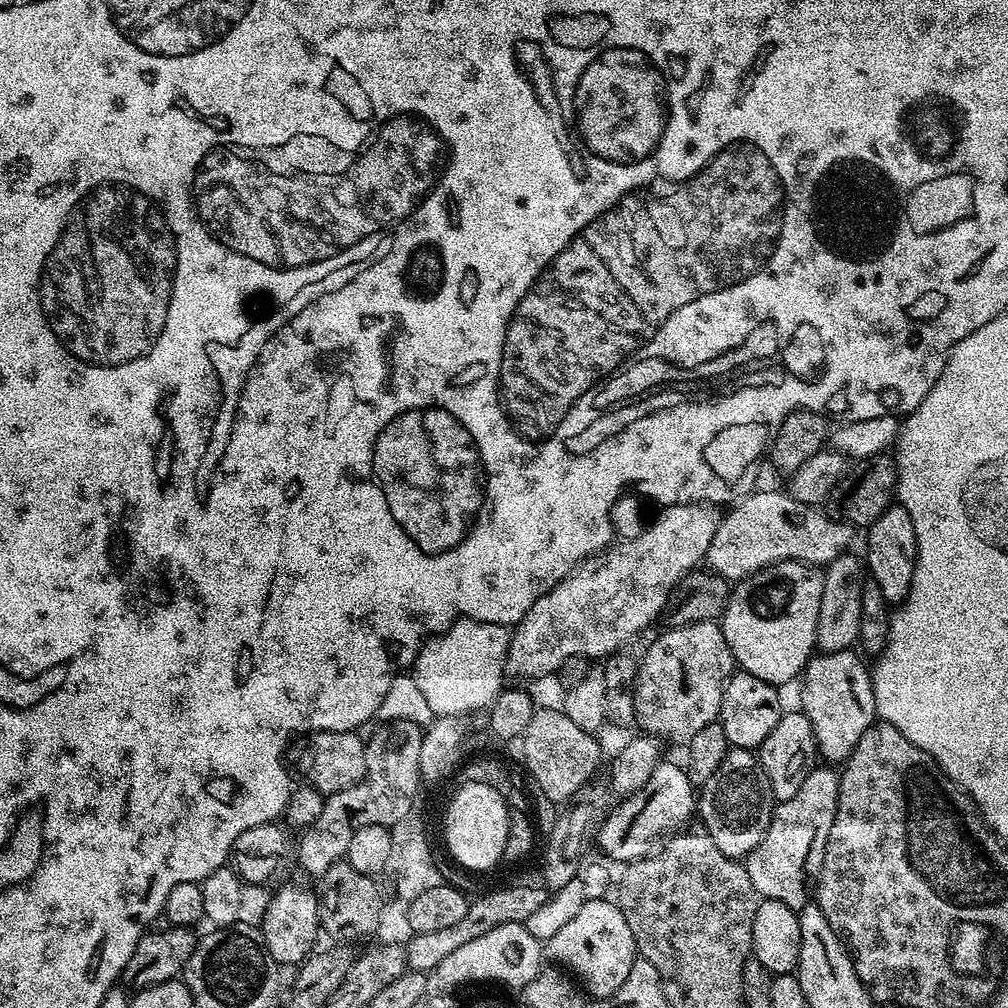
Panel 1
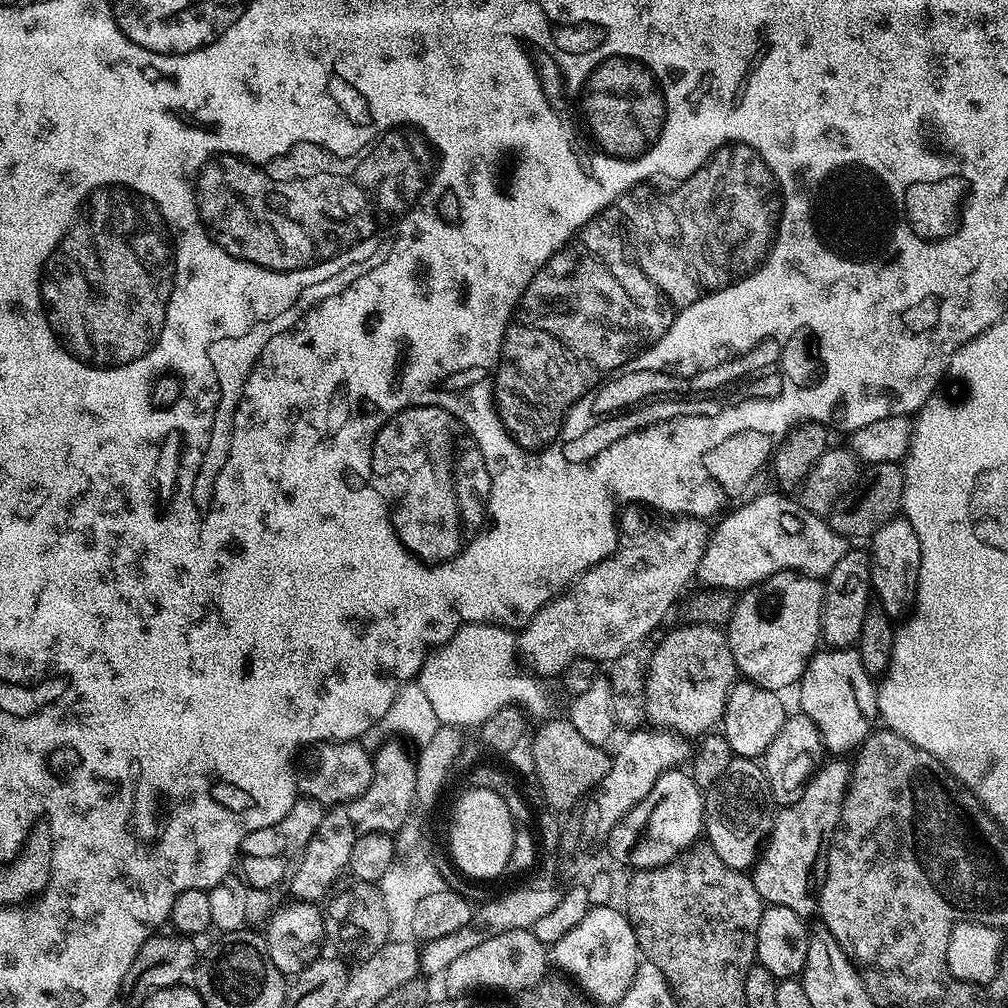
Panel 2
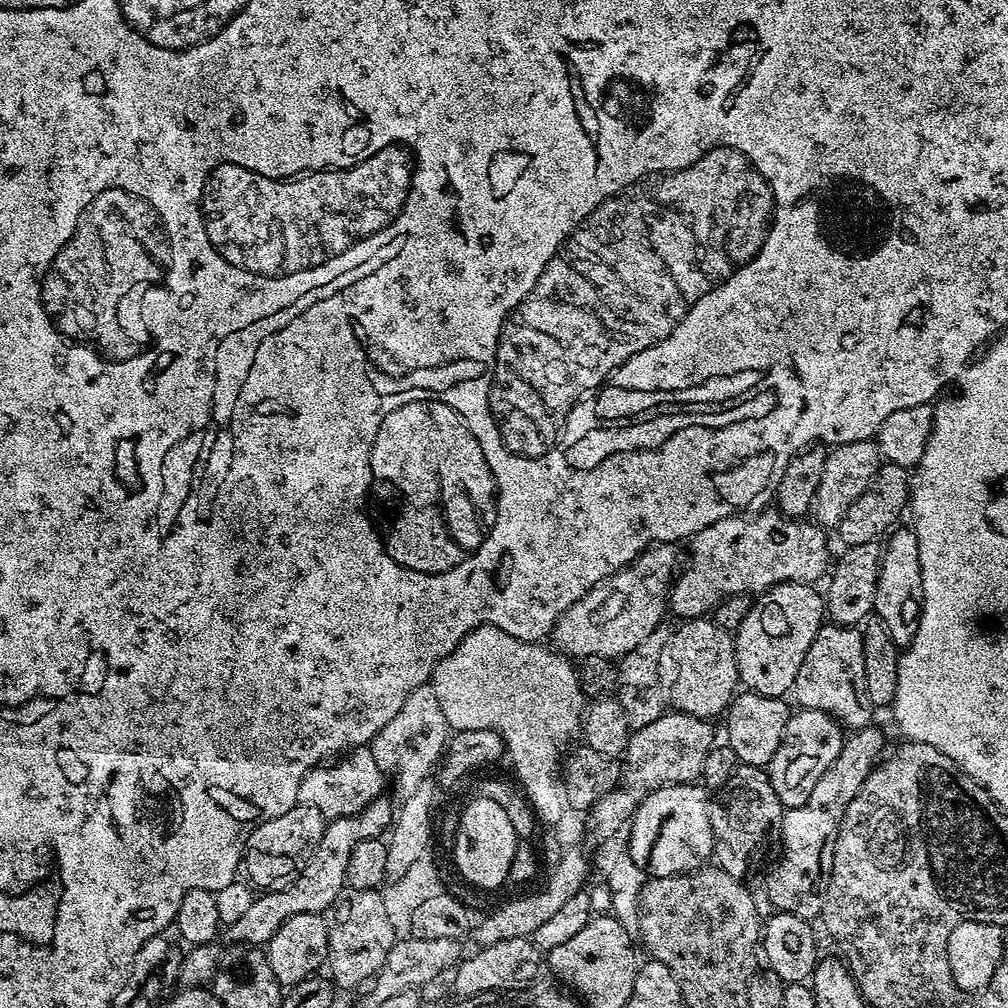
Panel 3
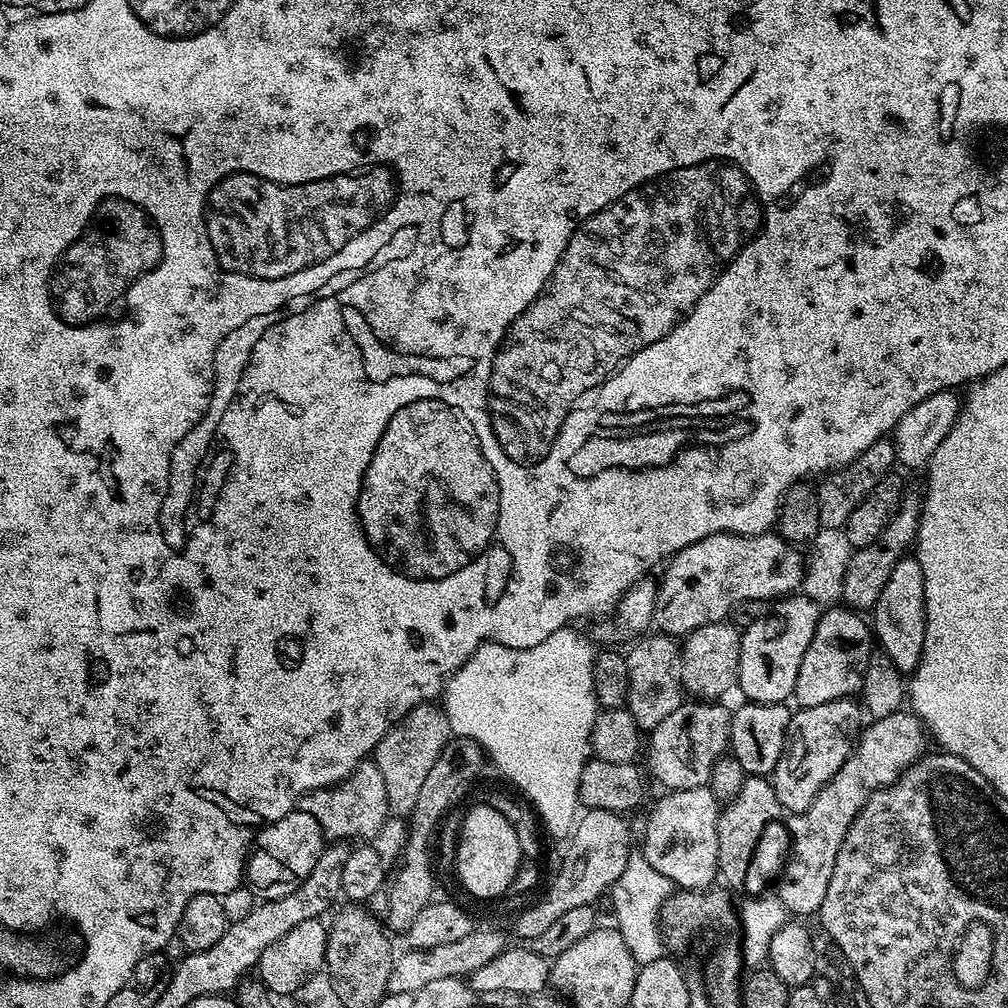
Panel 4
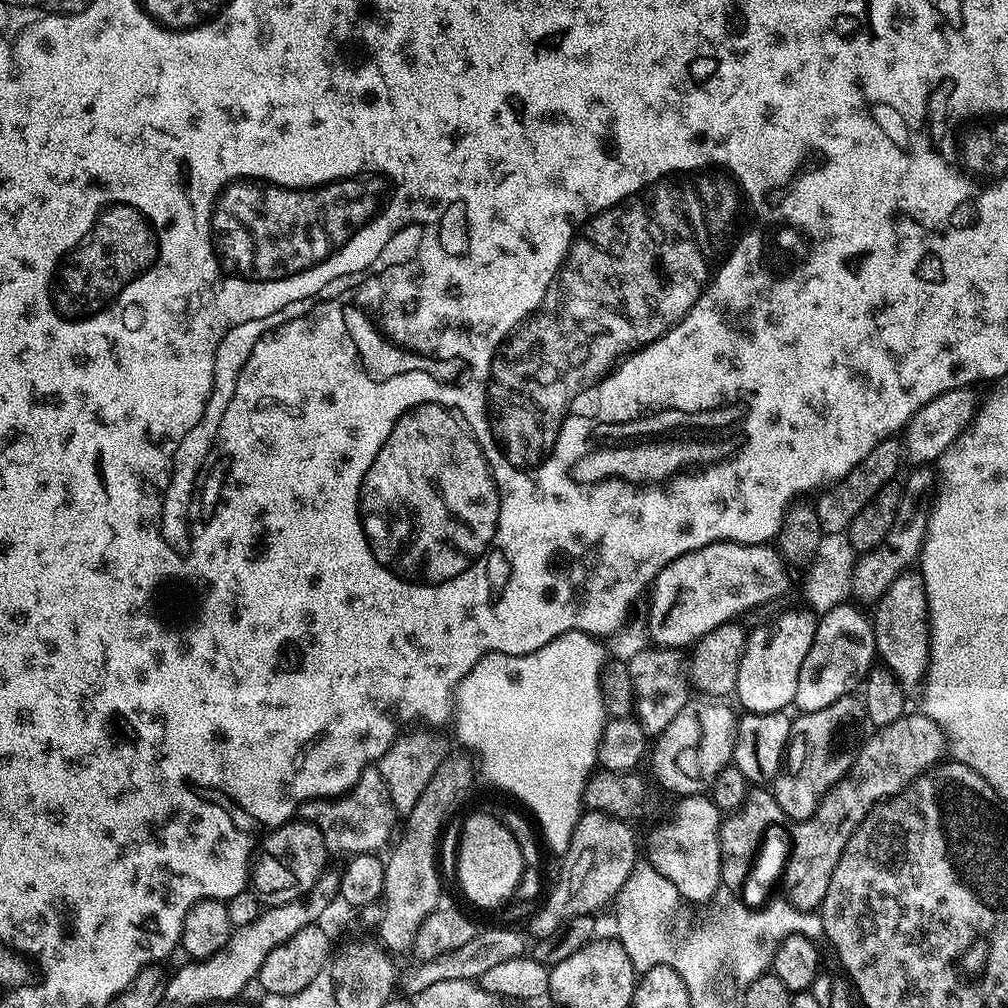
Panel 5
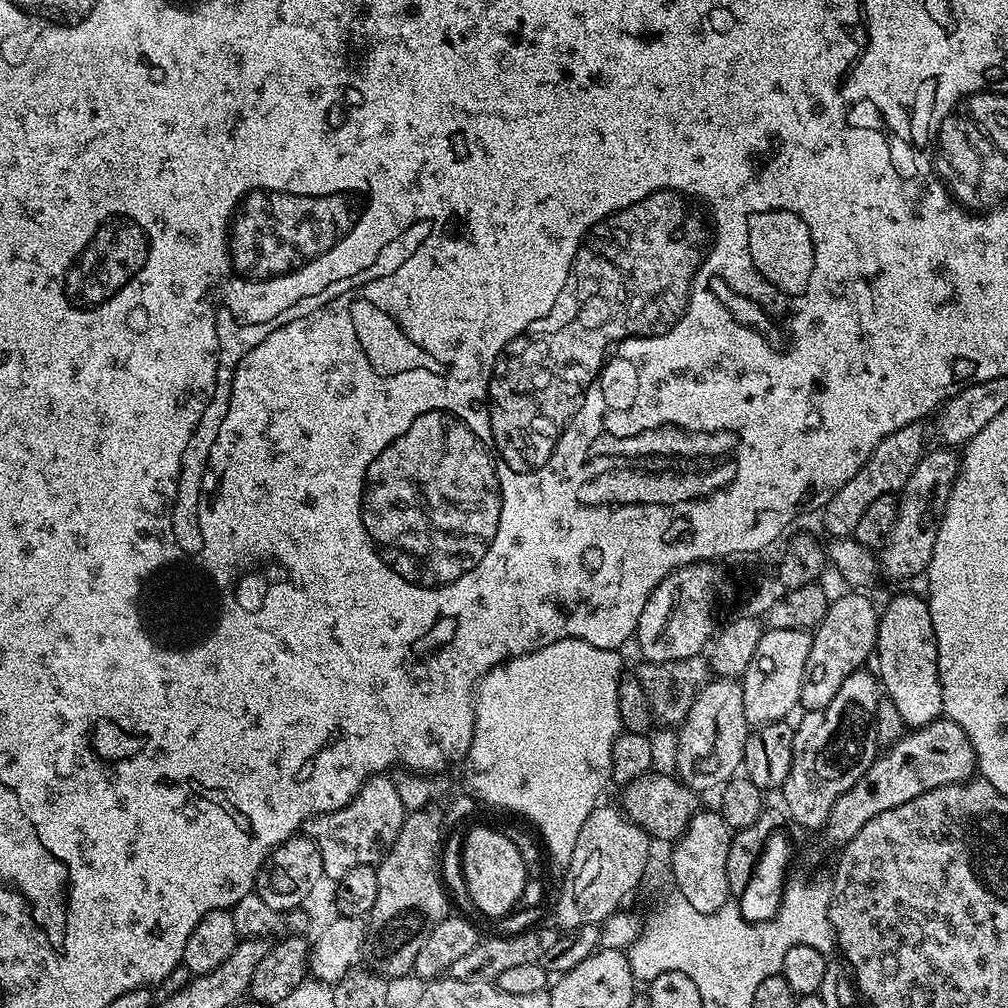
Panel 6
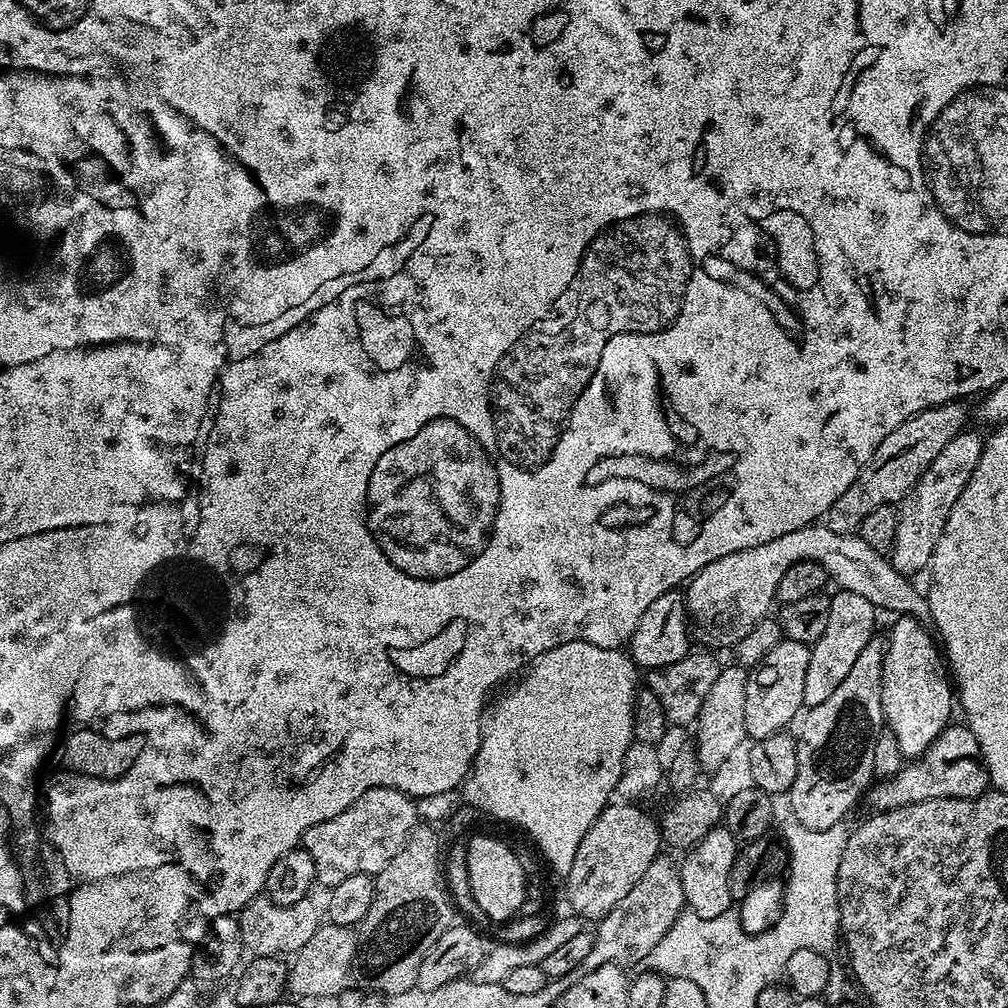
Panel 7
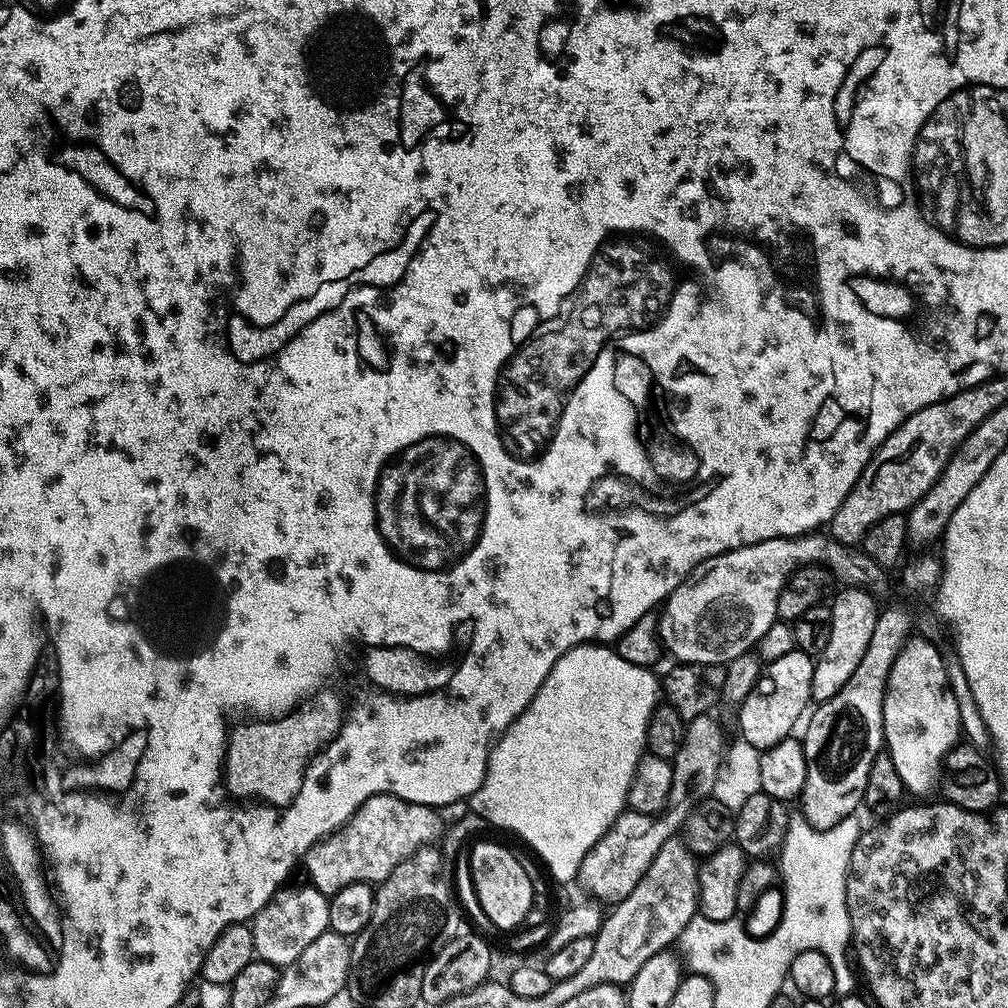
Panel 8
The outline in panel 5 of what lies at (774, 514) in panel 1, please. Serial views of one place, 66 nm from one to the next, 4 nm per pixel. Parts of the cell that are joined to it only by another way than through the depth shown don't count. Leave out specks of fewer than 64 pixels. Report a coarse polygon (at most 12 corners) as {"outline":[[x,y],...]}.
{"outline":[[707,544],[650,585],[648,636],[687,649],[788,588],[768,544]]}

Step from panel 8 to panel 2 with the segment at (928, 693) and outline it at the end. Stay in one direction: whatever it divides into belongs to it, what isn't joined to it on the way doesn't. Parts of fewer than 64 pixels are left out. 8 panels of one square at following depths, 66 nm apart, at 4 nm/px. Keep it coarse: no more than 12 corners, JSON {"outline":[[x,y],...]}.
{"outline":[[903,518],[871,536],[872,590],[900,622],[916,606],[922,550]]}

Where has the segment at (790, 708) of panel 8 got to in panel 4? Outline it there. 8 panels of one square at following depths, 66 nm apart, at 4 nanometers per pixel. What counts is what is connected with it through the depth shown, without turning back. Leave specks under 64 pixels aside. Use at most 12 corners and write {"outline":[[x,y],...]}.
{"outline":[[789,594],[743,629],[738,688],[754,704],[795,693],[822,608]]}

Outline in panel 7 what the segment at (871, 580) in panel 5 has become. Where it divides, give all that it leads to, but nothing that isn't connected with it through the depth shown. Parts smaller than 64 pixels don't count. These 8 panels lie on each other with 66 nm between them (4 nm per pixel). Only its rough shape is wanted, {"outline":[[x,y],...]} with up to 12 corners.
{"outline":[[959,432],[900,501],[890,561],[916,578],[931,565],[954,502],[982,458]]}

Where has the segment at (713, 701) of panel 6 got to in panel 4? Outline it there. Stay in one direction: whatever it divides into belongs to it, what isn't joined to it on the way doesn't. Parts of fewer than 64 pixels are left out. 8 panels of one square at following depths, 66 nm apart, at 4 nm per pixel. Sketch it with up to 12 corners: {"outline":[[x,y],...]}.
{"outline":[[685,702],[651,729],[665,789],[705,787],[730,748],[720,702]]}

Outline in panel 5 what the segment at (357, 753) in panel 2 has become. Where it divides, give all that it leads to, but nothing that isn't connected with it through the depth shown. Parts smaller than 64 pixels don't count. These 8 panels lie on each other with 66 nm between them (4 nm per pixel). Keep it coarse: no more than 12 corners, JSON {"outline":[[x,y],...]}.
{"outline":[[365,768],[343,796],[308,800],[299,819],[329,853],[379,853],[398,815],[386,782]]}

